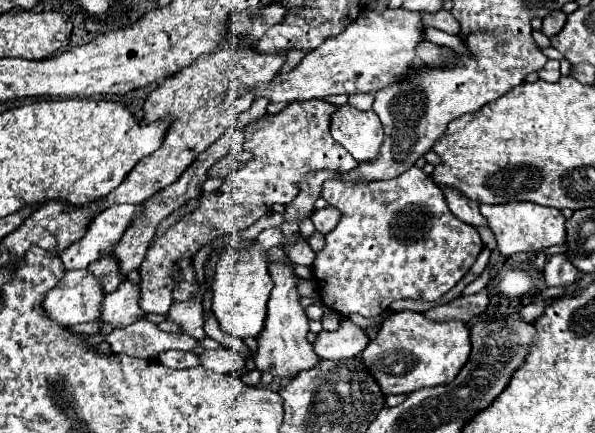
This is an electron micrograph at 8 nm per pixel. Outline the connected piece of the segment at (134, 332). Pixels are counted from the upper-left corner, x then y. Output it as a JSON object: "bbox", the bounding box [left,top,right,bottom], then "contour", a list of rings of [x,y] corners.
{"bbox":[86,320,197,358],"contour":[[[137,320],[127,328],[115,328],[109,336],[101,333],[90,335],[86,341],[93,346],[109,342],[113,352],[131,354],[135,358],[157,358],[157,354],[165,350],[191,350],[197,346],[195,338],[175,332],[161,332],[147,320]]]}

